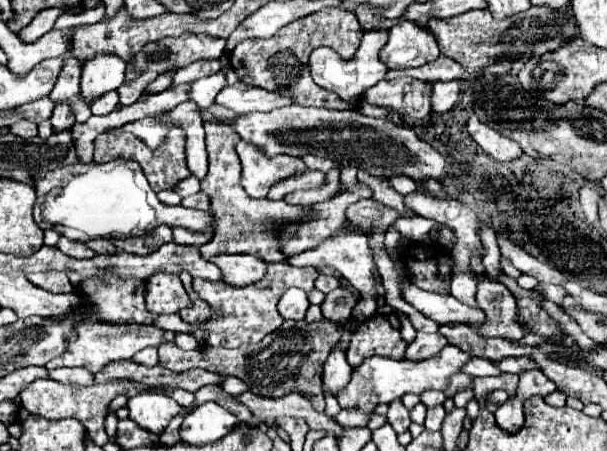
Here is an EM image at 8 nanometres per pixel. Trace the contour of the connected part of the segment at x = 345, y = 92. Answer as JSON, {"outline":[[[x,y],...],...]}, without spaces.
{"outline":[[[382,29],[366,31],[360,49],[356,51],[356,55],[354,55],[350,61],[340,59],[340,57],[334,55],[334,51],[328,49],[328,47],[320,47],[320,49],[312,51],[312,55],[310,55],[310,63],[308,63],[308,65],[310,65],[310,75],[312,75],[312,79],[314,79],[320,87],[324,87],[324,89],[328,89],[328,91],[332,91],[332,93],[336,93],[336,95],[338,95],[340,99],[344,99],[344,101],[352,101],[354,95],[364,93],[366,89],[370,89],[372,85],[376,85],[378,81],[384,79],[388,67],[380,61],[378,53],[380,53],[380,49],[386,45],[386,41],[388,41],[388,31],[382,31]]]}

